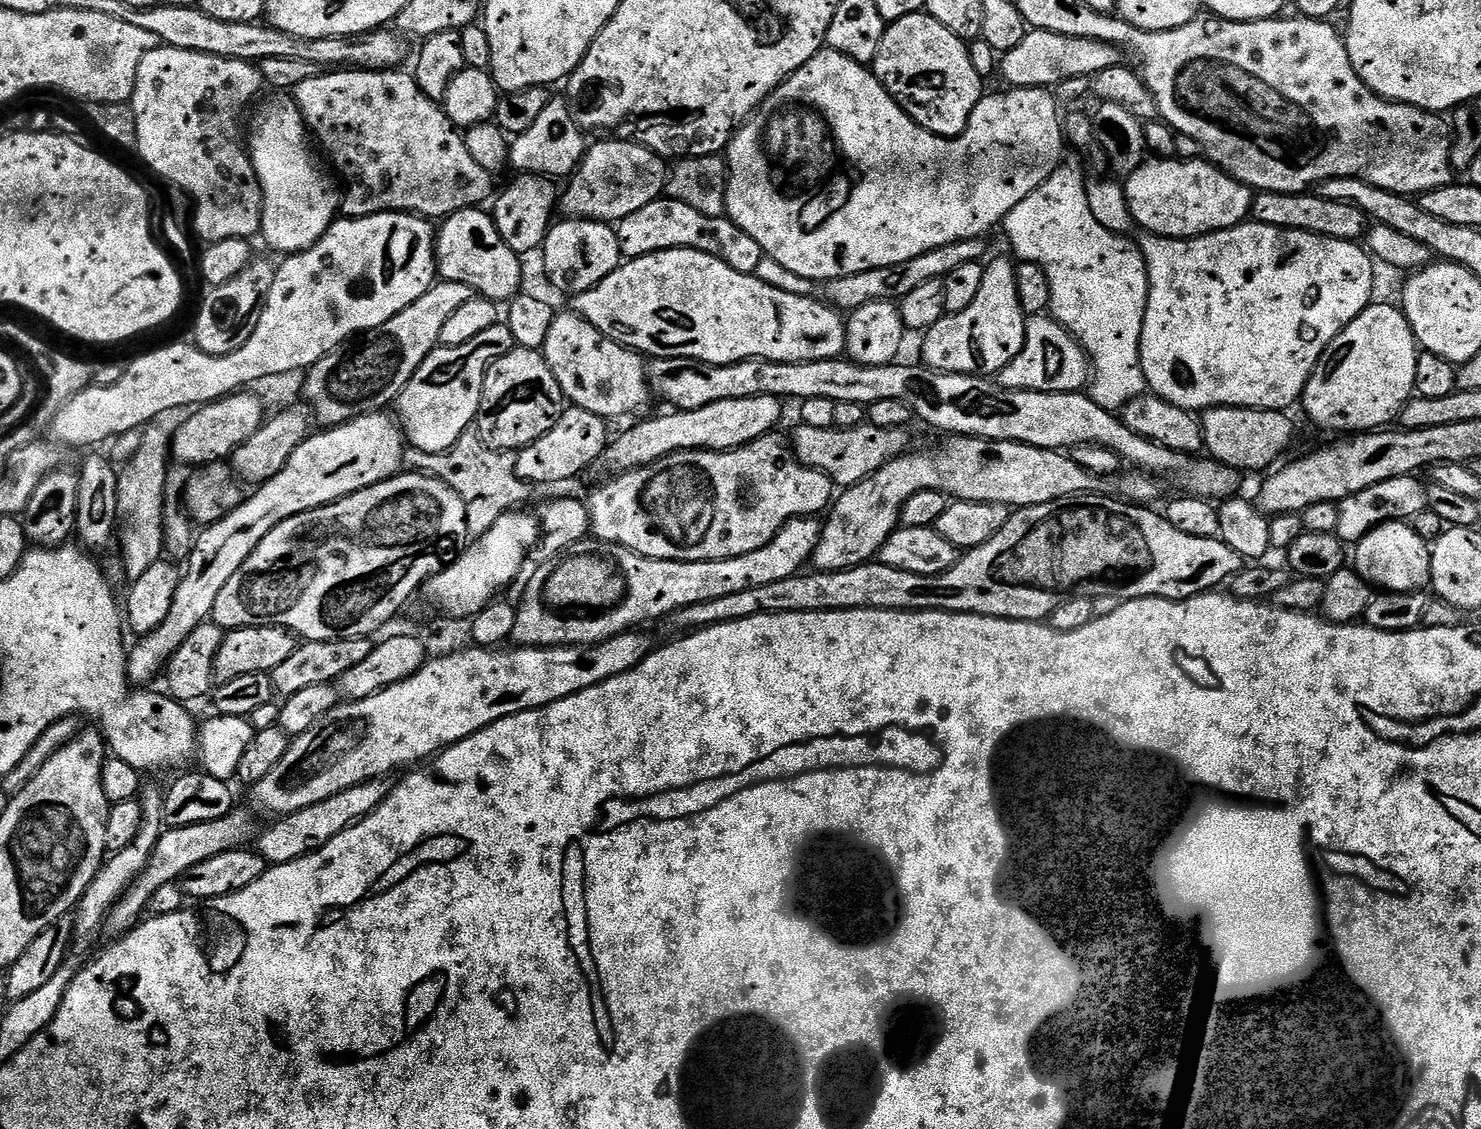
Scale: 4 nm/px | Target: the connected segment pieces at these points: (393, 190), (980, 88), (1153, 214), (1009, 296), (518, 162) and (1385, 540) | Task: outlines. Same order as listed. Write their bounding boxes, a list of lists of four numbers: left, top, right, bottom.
[[294,70,490,218],[870,11,985,138],[1122,158,1254,240],[923,255,1026,378],[511,99,586,178],[1354,520,1432,593]]

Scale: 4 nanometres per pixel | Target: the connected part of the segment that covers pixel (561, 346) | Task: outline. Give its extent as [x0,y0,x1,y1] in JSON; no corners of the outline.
[542,310,650,422]

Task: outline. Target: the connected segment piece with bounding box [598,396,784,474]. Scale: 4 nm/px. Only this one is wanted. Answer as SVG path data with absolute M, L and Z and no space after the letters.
M755 396L754 398L738 398L737 400L723 400L722 402L710 402L710 406L702 406L698 410L668 410L665 416L652 416L633 428L628 428L620 437L613 439L604 453L600 455L599 467L604 467L608 474L629 472L631 468L643 468L645 464L653 464L654 461L669 456L675 452L728 452L731 448L741 448L758 438L769 435L772 428L780 420L784 408L779 396Z

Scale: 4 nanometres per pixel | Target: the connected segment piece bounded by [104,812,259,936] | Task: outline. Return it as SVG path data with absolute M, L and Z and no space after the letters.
M241 813L230 814L207 820L205 823L188 824L186 827L165 829L150 855L147 866L135 877L131 885L123 892L118 901L106 915L104 928L109 935L120 935L137 924L150 905L150 899L160 887L168 885L177 873L189 869L194 862L215 855L219 851L227 852L241 849L257 832L259 824Z

